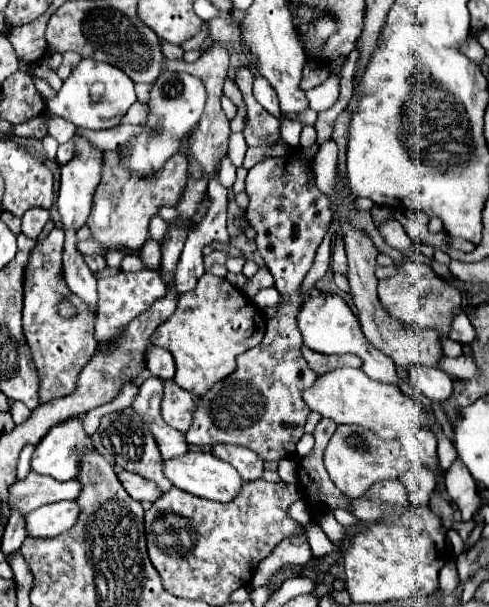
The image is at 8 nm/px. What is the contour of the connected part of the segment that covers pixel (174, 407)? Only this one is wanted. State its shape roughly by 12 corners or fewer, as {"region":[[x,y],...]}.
{"region":[[164,380],[162,418],[186,432],[196,398]]}

